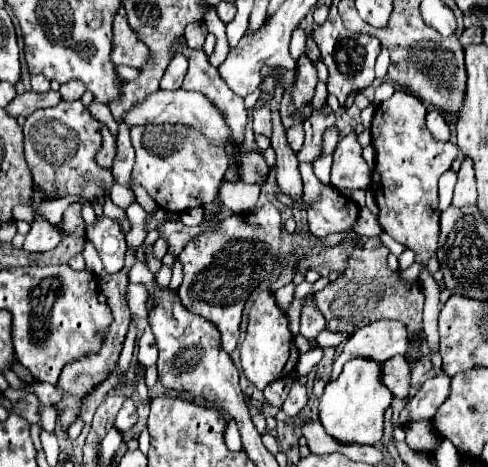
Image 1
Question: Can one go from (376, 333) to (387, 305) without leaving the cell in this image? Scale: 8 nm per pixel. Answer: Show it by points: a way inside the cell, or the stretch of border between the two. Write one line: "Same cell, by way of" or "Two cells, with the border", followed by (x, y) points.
Two cells, with the border (351, 336), (358, 329), (376, 321), (400, 321), (400, 323), (406, 326), (408, 339), (410, 340), (408, 350), (404, 355)

